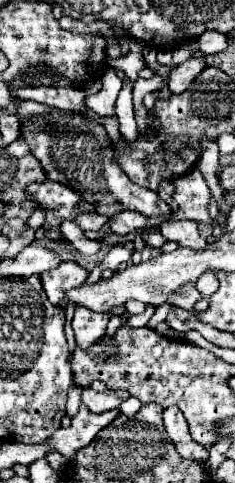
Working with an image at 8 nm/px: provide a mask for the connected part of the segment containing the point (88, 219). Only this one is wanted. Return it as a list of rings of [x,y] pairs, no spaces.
[[[83,213],[75,219],[75,223],[83,229],[83,231],[101,231],[103,225],[109,221],[109,217],[103,217],[99,213]]]

